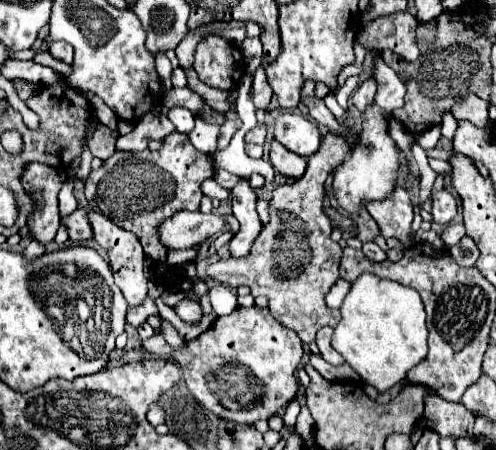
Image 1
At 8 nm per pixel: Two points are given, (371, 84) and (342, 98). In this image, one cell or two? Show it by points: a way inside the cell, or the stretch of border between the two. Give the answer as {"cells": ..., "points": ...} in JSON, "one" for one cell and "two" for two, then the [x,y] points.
{"cells":"two","points":[[351,103],[350,98],[352,97],[352,94],[358,89],[358,84],[361,82]]}

